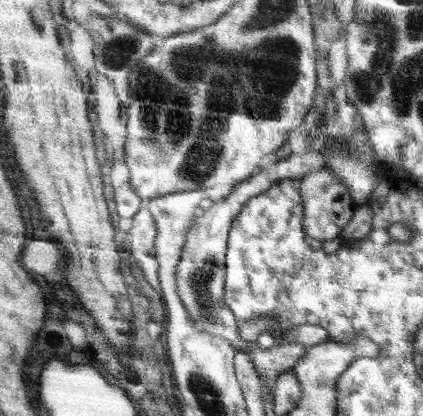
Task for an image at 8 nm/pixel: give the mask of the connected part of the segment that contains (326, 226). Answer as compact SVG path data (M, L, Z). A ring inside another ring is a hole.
M328 167L305 174L297 184L304 205L303 231L308 239L315 238L322 242L339 237L359 207L352 199L348 187Z

